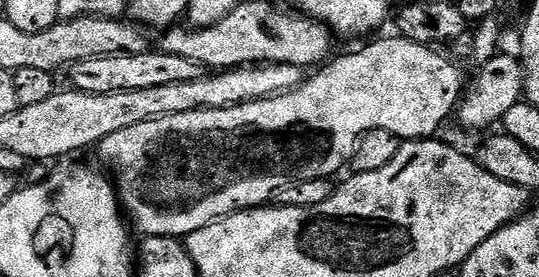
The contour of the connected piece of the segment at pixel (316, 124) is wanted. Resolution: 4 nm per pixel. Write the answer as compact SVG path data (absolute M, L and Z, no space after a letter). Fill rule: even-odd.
M393 34L390 40L377 40L374 44L369 44L366 48L359 49L358 52L349 52L346 56L339 57L338 60L336 58L330 59L320 69L322 72L318 76L313 76L310 80L308 77L298 88L283 92L280 96L272 96L271 98L263 98L255 102L247 102L239 106L227 106L226 108L196 108L183 114L171 114L170 116L160 116L147 122L139 122L139 126L127 126L127 130L119 130L119 134L111 134L107 138L103 138L101 143L96 145L95 152L101 155L102 162L100 161L100 163L108 169L112 179L115 181L118 197L128 219L132 221L135 228L135 223L137 223L137 228L141 231L141 234L145 236L184 238L195 230L203 230L203 226L213 224L216 220L222 220L225 216L230 216L232 212L243 212L251 208L268 205L278 192L291 187L293 184L311 179L336 177L336 172L344 164L348 165L350 163L361 137L371 130L387 130L391 134L395 134L398 141L401 142L427 140L436 137L440 133L437 131L444 126L445 119L452 112L454 115L458 111L459 101L462 99L463 89L467 84L467 80L461 77L460 66L451 57L444 56L443 53L436 52L437 50L436 47L428 44L411 42L400 34Z

